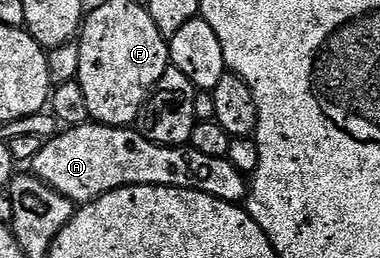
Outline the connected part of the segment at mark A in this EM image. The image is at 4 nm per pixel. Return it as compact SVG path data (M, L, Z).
M99 123L73 125L65 128L56 137L47 138L41 150L32 158L30 168L38 180L44 181L51 189L58 191L77 206L87 205L88 202L127 185L165 185L179 189L193 189L233 203L243 202L250 188L249 178L240 173L238 167L234 167L234 163L230 163L227 157L202 155L202 151L191 147L159 145L143 137L135 128Z

